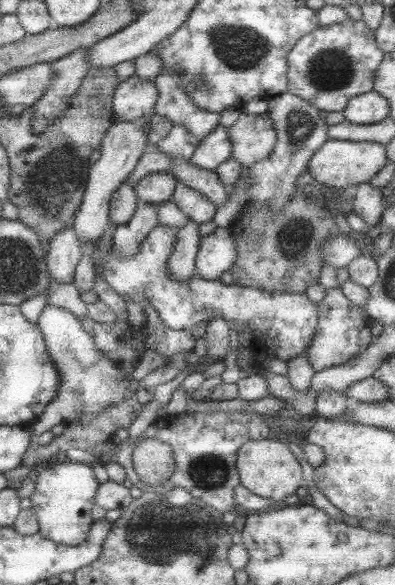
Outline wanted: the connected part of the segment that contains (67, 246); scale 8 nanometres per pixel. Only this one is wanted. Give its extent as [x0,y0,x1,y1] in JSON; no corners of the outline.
[44,227,83,284]

